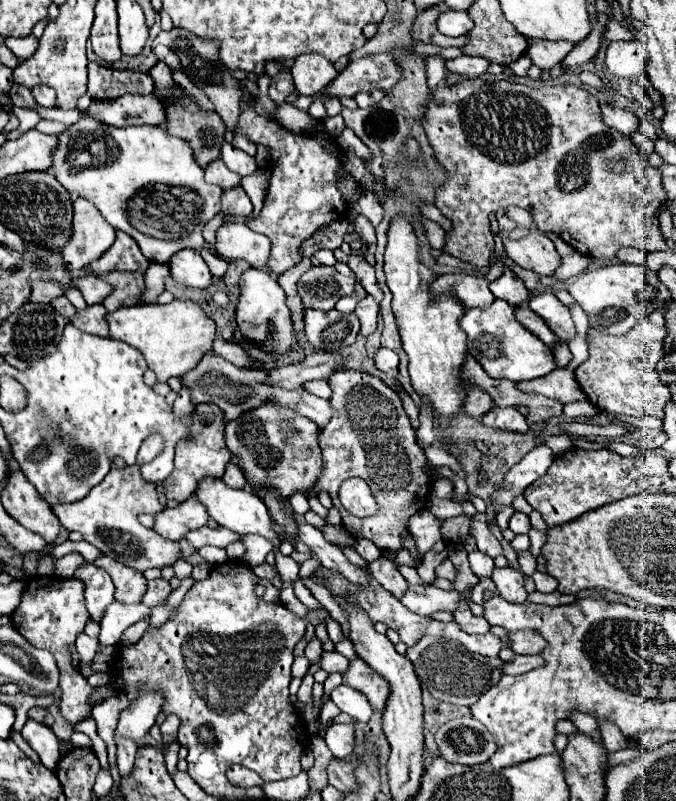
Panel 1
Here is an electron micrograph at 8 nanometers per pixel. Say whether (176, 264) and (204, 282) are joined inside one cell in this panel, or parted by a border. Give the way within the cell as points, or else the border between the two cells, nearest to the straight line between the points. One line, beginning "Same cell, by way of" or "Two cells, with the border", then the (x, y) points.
Same cell, by way of (190, 271)

